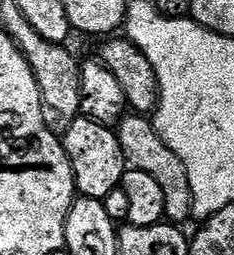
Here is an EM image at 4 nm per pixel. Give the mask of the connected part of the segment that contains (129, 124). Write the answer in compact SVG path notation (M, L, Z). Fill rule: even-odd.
M127 115L118 122L116 132L127 166L152 175L152 179L156 179L157 185L164 191L165 220L179 227L185 226L185 221L192 217L192 186L188 184L188 171L184 171L180 155L176 155L176 151L164 143L149 116Z

